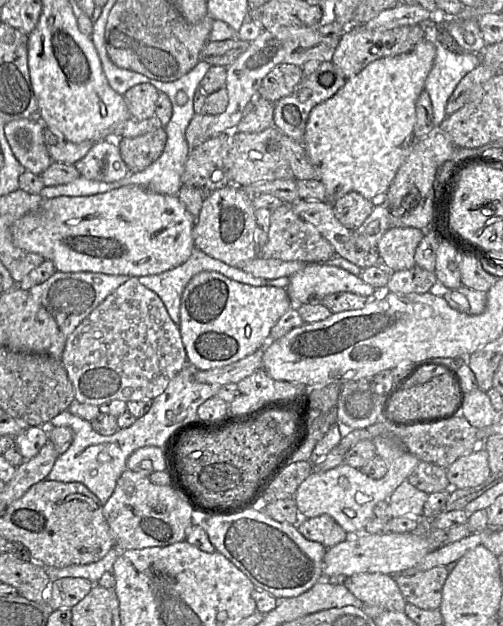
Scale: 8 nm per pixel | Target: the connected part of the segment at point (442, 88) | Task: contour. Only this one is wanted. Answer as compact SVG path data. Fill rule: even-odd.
M436 41L436 57L433 67L425 81L425 90L429 93L434 111L436 128L446 120L446 106L450 96L461 79L478 64L480 57L476 53L457 53Z

